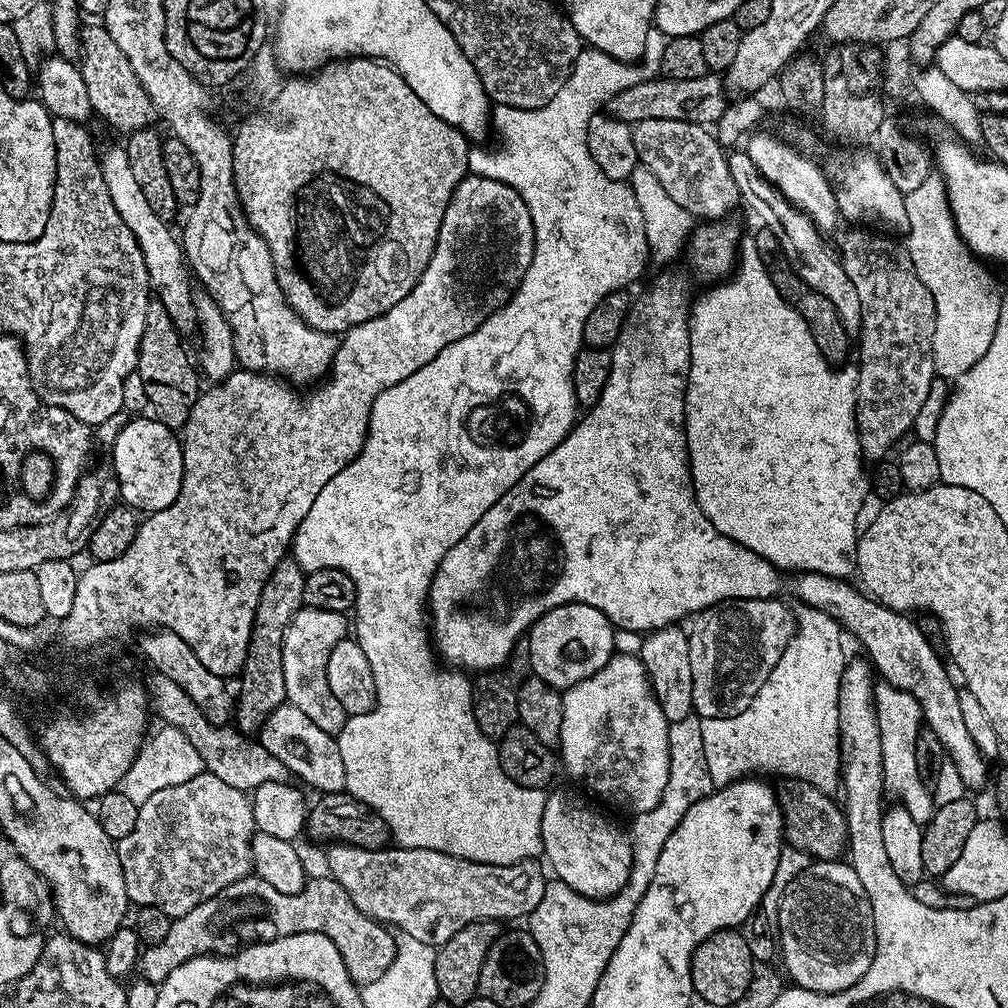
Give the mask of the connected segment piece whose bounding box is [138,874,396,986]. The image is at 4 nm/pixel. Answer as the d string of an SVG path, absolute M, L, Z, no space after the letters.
M251 874L242 877L240 881L233 885L226 886L212 898L207 898L200 905L186 913L180 919L173 919L170 926L170 934L162 938L162 942L149 944L140 953L138 961L138 972L145 980L162 982L178 966L182 966L195 956L231 956L233 952L239 952L242 948L247 948L249 944L258 944L265 940L277 940L283 936L293 936L303 932L317 932L326 934L334 946L338 946L338 954L342 954L342 962L346 962L346 970L350 978L358 986L378 982L382 974L390 966L390 962L396 957L396 936L381 921L373 920L342 890L342 886L337 880L325 878L325 880L309 879L304 888L298 894L282 894L270 886L261 876Z

